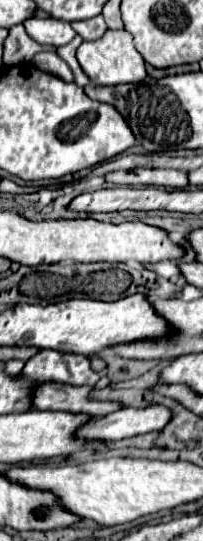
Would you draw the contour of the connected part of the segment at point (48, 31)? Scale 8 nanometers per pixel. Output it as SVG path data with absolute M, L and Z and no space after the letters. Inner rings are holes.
M33 17L23 25L25 25L27 33L37 43L43 43L43 45L61 47L61 45L67 45L75 37L75 31L71 29L71 25L67 21L61 21L61 19L39 19L39 17Z

